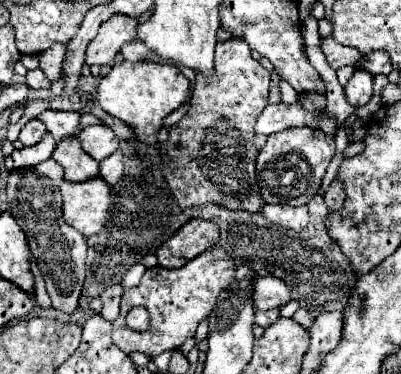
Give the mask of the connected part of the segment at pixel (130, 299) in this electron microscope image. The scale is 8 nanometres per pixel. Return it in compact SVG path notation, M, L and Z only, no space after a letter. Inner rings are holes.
M213 246L199 254L187 266L177 270L167 270L161 266L149 268L139 286L123 292L121 314L113 322L113 342L125 354L143 352L147 356L157 356L165 350L179 350L187 338L195 336L195 330L203 318L207 318L215 306L221 290L225 290L235 280L235 262L225 248ZM143 306L149 312L149 328L145 332L135 332L125 324L125 316L131 308Z

